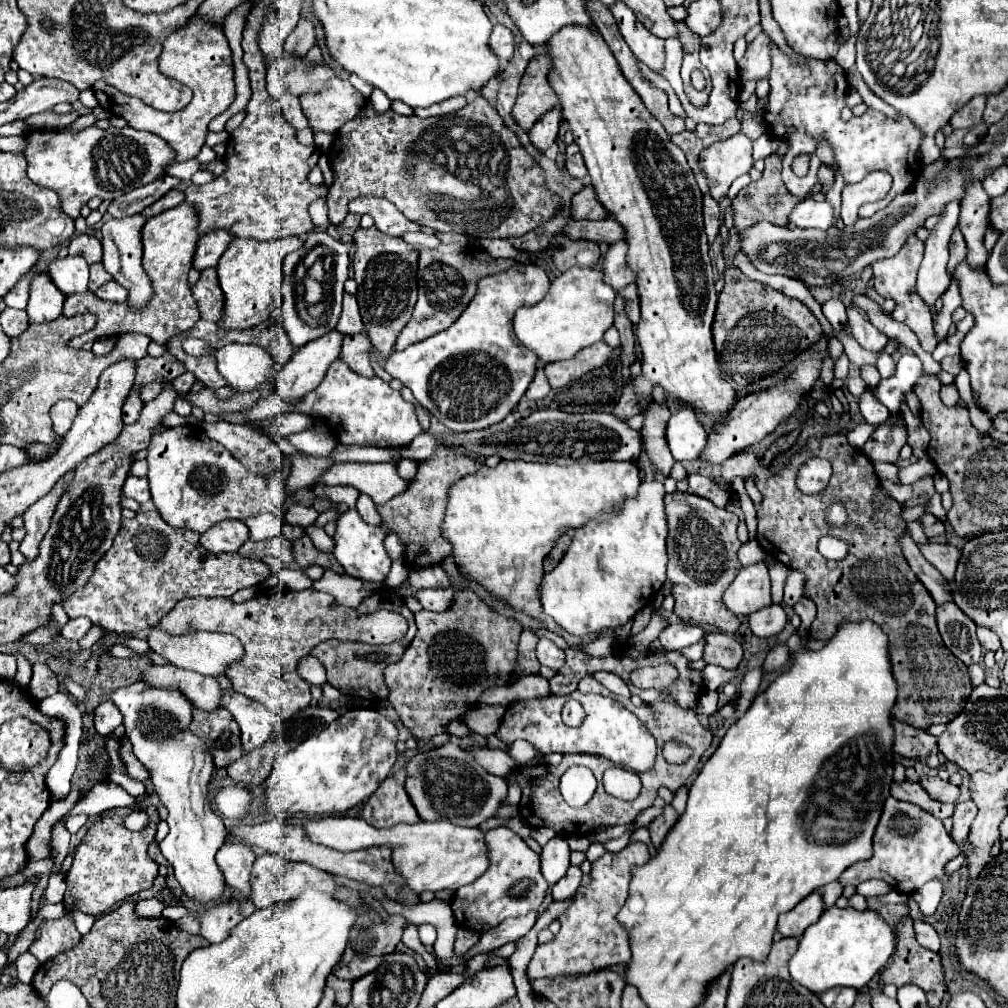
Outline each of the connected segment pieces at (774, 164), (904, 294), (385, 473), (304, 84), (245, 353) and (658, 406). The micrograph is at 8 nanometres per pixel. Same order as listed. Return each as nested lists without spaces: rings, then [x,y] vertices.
[[[772,154],[766,158],[766,168],[762,172],[762,178],[756,182],[750,182],[748,188],[744,188],[734,200],[732,200],[732,214],[734,214],[734,228],[742,230],[742,228],[750,228],[762,220],[776,224],[776,226],[788,226],[788,214],[794,208],[794,204],[798,204],[800,200],[796,196],[790,196],[790,192],[786,192],[786,186],[780,182],[780,172],[782,172],[782,158]]]
[[[910,236],[910,240],[904,244],[904,248],[898,252],[898,256],[886,258],[886,260],[876,260],[874,266],[874,290],[882,296],[882,298],[892,298],[896,302],[896,308],[892,312],[892,318],[898,322],[904,322],[920,340],[920,346],[926,352],[932,352],[938,344],[936,336],[934,336],[934,328],[932,328],[932,314],[926,308],[926,304],[922,304],[922,298],[914,292],[914,284],[916,284],[916,272],[922,260],[922,252],[924,252],[924,244],[918,240],[918,236]]]
[[[394,462],[334,464],[326,474],[320,476],[320,480],[332,486],[354,486],[362,494],[368,494],[374,504],[388,502],[390,498],[402,494],[409,484],[398,475]]]
[[[282,54],[282,60],[274,62],[268,68],[268,92],[272,98],[280,100],[284,92],[290,94],[304,94],[304,92],[318,92],[322,88],[322,84],[330,78],[334,78],[334,70],[330,70],[326,64],[318,64],[318,66],[308,66],[302,62],[302,58],[290,56],[290,54]]]
[[[228,344],[216,350],[218,370],[228,380],[228,386],[238,392],[248,392],[264,382],[274,382],[278,368],[264,348],[252,344]]]
[[[650,398],[644,406],[642,406],[642,416],[644,416],[644,424],[640,428],[642,434],[642,442],[644,442],[644,450],[652,462],[652,466],[662,472],[664,476],[670,476],[670,470],[674,466],[674,458],[670,454],[670,450],[666,448],[666,422],[670,418],[670,410],[666,404],[656,402],[654,398]]]

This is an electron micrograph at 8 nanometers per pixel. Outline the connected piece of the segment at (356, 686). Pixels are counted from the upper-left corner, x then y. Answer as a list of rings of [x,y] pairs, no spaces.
[[[406,612],[404,618],[408,620],[408,632],[402,640],[392,642],[388,646],[372,646],[372,644],[362,644],[362,642],[340,642],[340,640],[326,640],[318,646],[314,646],[310,650],[310,654],[314,658],[318,658],[322,662],[322,666],[326,668],[328,674],[328,682],[338,688],[342,694],[352,696],[352,698],[360,698],[360,700],[386,700],[388,696],[388,688],[384,682],[384,668],[394,660],[390,656],[402,656],[406,652],[406,648],[410,646],[414,634],[416,634],[416,622],[414,622],[414,614]]]

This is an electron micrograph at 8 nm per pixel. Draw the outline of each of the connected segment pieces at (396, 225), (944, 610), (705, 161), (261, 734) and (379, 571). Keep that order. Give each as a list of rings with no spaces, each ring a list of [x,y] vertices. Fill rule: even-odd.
[[[360,196],[348,204],[348,210],[354,214],[366,214],[366,212],[372,214],[374,224],[382,232],[392,234],[392,236],[400,236],[400,234],[410,232],[410,230],[420,230],[418,224],[410,222],[390,200],[384,200],[384,198]]]
[[[946,602],[936,608],[938,630],[946,648],[966,666],[980,662],[982,646],[976,638],[976,624],[954,604]]]
[[[734,134],[734,136],[730,136],[728,140],[722,140],[722,142],[716,142],[716,144],[712,144],[712,146],[708,146],[708,148],[704,148],[702,152],[700,152],[700,170],[702,170],[702,174],[706,176],[706,180],[708,180],[708,188],[710,188],[710,194],[712,194],[712,198],[716,200],[716,202],[720,202],[726,194],[728,194],[728,188],[730,188],[730,184],[738,178],[738,176],[742,176],[742,174],[746,174],[750,168],[752,168],[752,140],[748,138],[748,136],[744,136],[744,134]]]
[[[234,690],[224,692],[222,708],[228,708],[234,714],[234,720],[242,732],[244,752],[260,748],[270,738],[274,724],[278,724],[278,716],[274,716],[264,704],[250,700]]]
[[[348,508],[346,514],[342,514],[338,518],[338,528],[346,528],[336,530],[334,534],[334,556],[336,560],[344,566],[346,574],[354,576],[354,578],[362,578],[362,580],[370,580],[370,582],[382,582],[386,578],[386,574],[390,572],[390,558],[384,550],[384,530],[380,526],[370,526],[364,520],[360,520],[356,508]]]

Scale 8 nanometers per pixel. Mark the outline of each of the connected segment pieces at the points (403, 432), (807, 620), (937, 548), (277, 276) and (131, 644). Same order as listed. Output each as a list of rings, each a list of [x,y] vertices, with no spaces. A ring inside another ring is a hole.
[[[334,360],[316,390],[304,396],[296,404],[284,404],[276,392],[266,396],[266,400],[258,402],[248,414],[235,412],[223,414],[219,419],[242,424],[244,420],[268,420],[282,412],[304,412],[312,418],[320,418],[330,424],[330,432],[336,436],[340,444],[354,444],[354,446],[384,446],[384,448],[406,448],[414,436],[422,432],[422,426],[416,418],[414,406],[408,404],[400,392],[392,390],[382,378],[366,378],[342,364],[342,360]]]
[[[804,596],[798,604],[794,604],[794,612],[802,618],[802,624],[798,628],[798,634],[804,638],[804,636],[808,636],[808,628],[812,624],[812,620],[816,618],[816,604],[810,598]]]
[[[924,544],[920,546],[924,558],[948,580],[954,580],[954,572],[956,572],[956,564],[960,558],[960,550],[952,544]]]
[[[278,238],[272,242],[256,242],[256,240],[232,240],[226,252],[220,256],[216,272],[218,282],[224,292],[224,312],[222,324],[224,330],[244,330],[252,328],[258,322],[264,322],[272,316],[272,312],[280,306],[278,282],[282,280],[282,258],[294,250],[302,248],[302,240],[292,238]]]
[[[134,636],[124,638],[122,644],[124,644],[126,648],[130,648],[130,650],[134,650],[134,652],[148,652],[148,650],[150,650],[150,646],[148,646],[146,640],[140,640],[140,638],[134,638]]]

